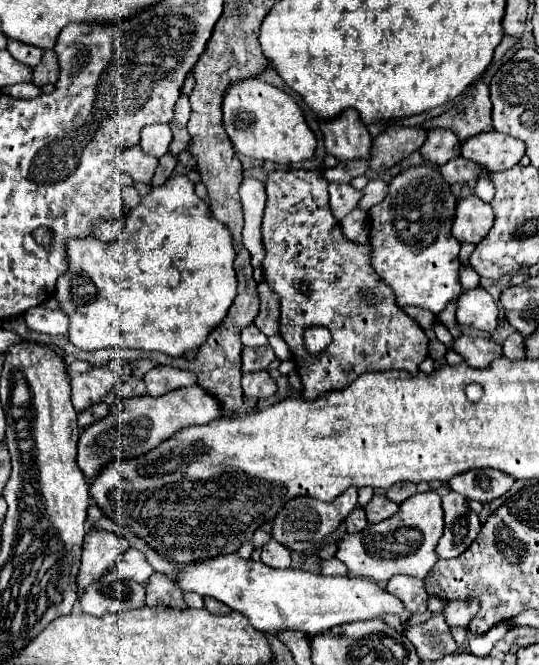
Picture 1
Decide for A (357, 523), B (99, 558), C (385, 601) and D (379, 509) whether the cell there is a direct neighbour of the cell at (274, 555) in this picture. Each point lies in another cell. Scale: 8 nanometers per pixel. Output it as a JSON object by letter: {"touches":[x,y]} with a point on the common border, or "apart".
{"A":"apart","B":"apart","C":{"touches":[274,567]},"D":"apart"}

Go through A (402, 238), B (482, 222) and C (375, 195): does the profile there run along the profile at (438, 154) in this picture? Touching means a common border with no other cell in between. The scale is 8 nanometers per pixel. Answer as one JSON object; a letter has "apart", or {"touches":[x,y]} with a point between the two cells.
{"A":{"touches":[431,164]},"B":"apart","C":"apart"}

